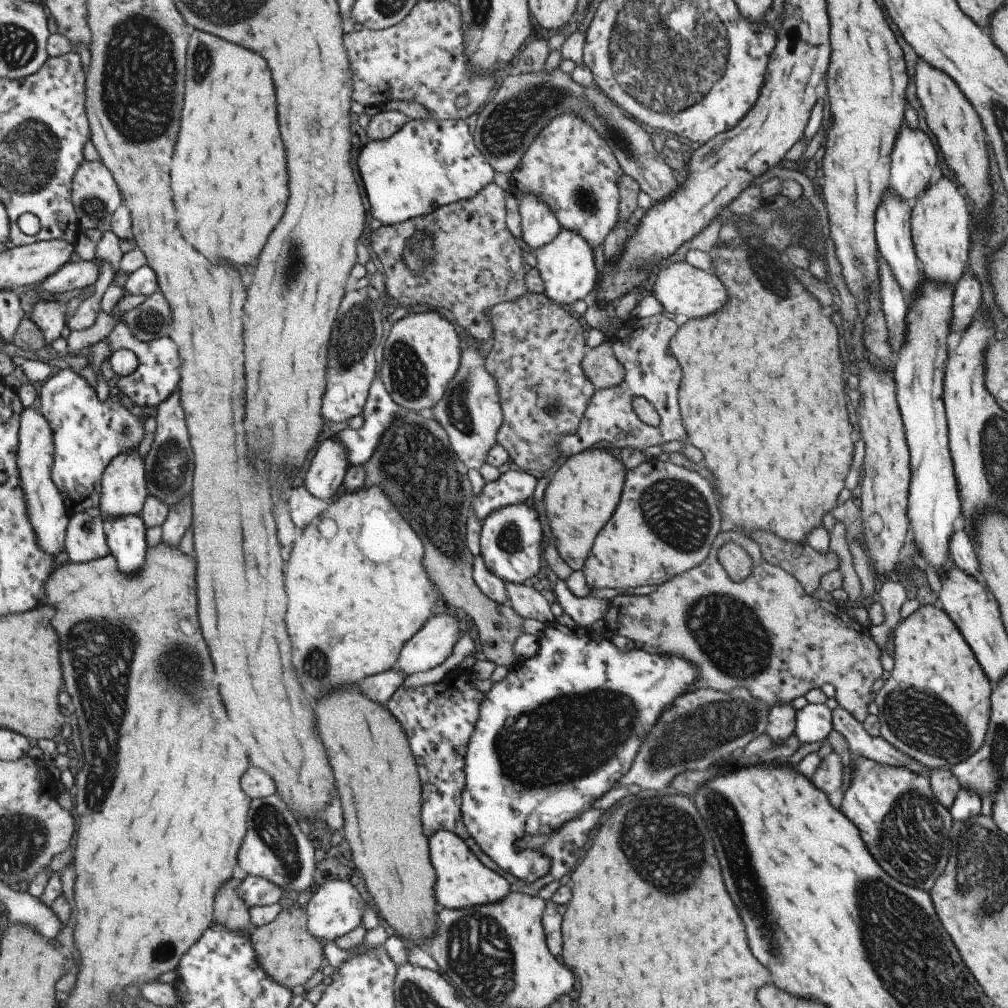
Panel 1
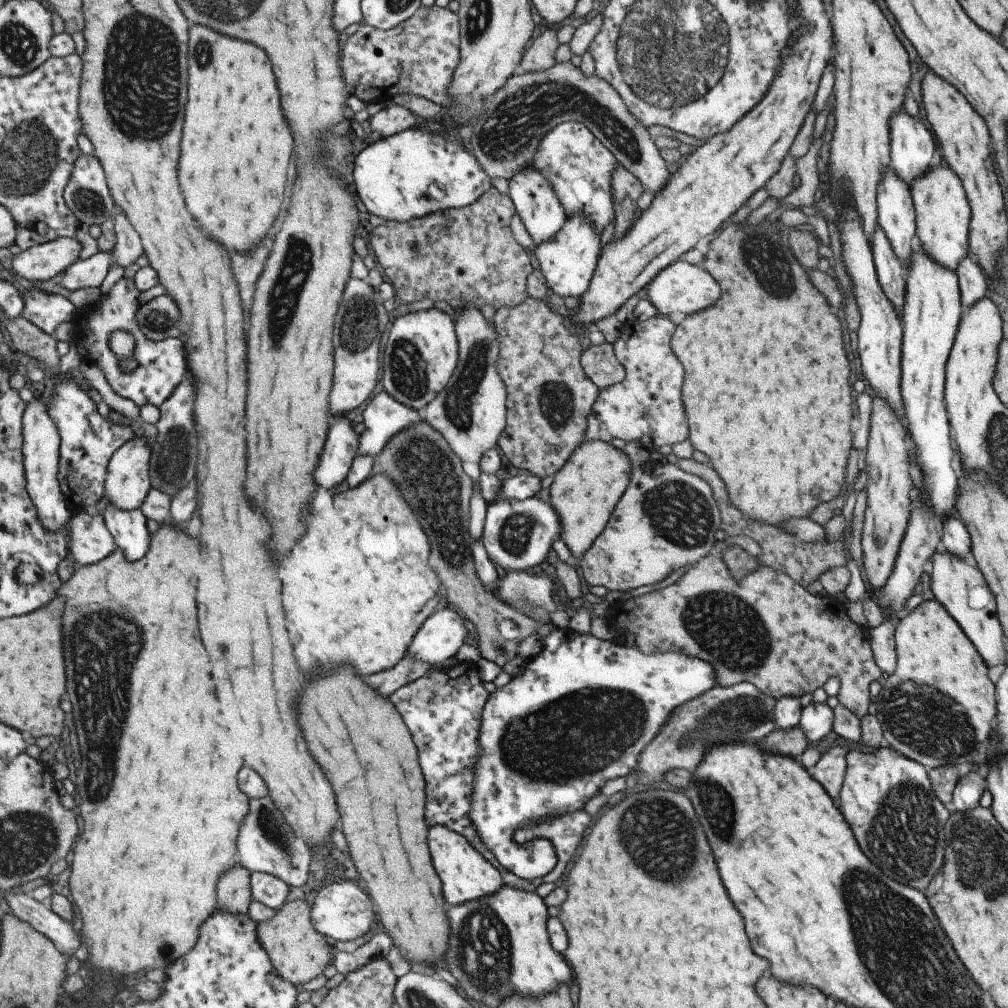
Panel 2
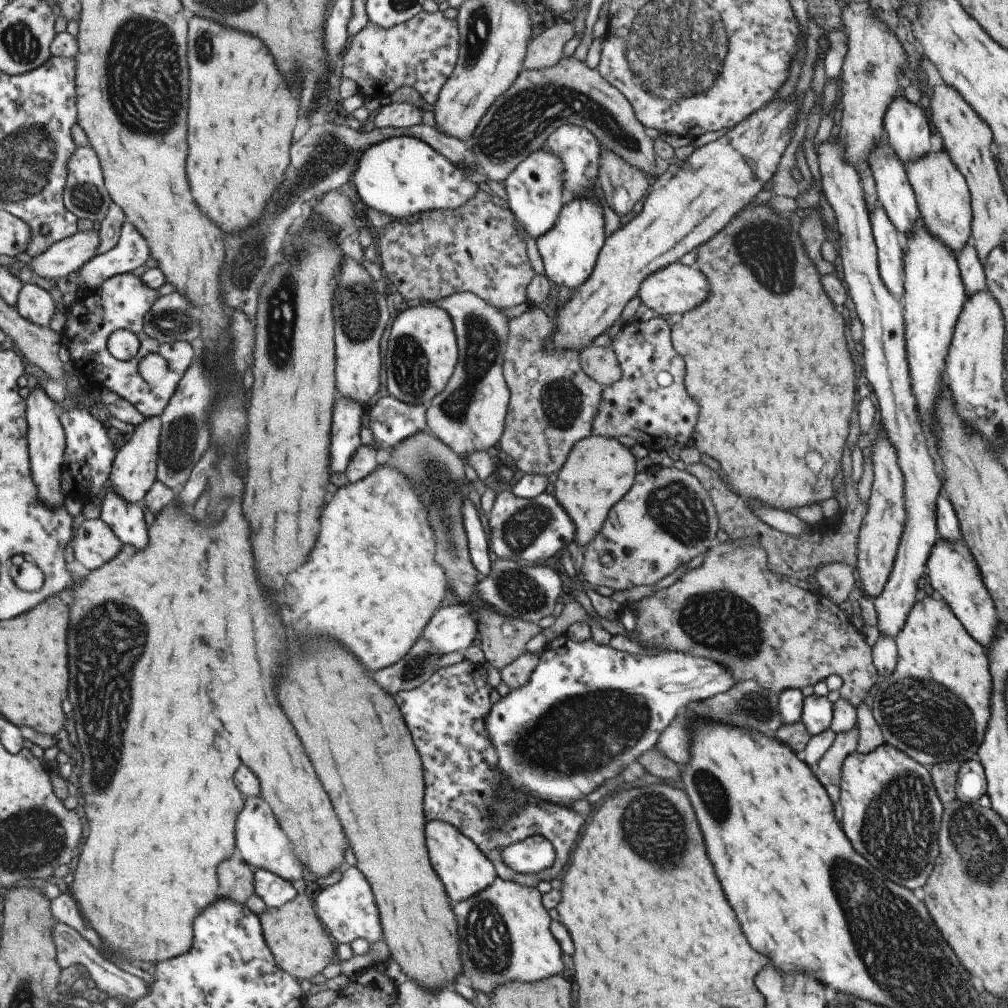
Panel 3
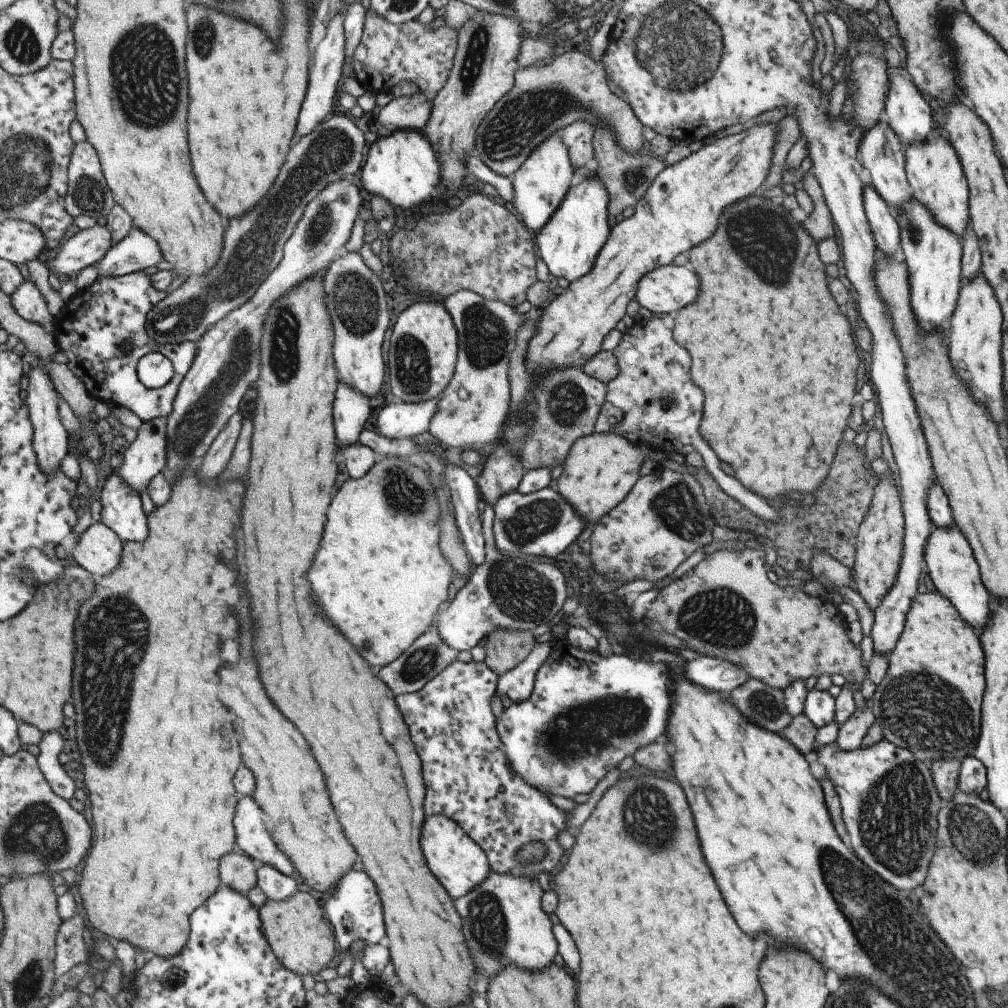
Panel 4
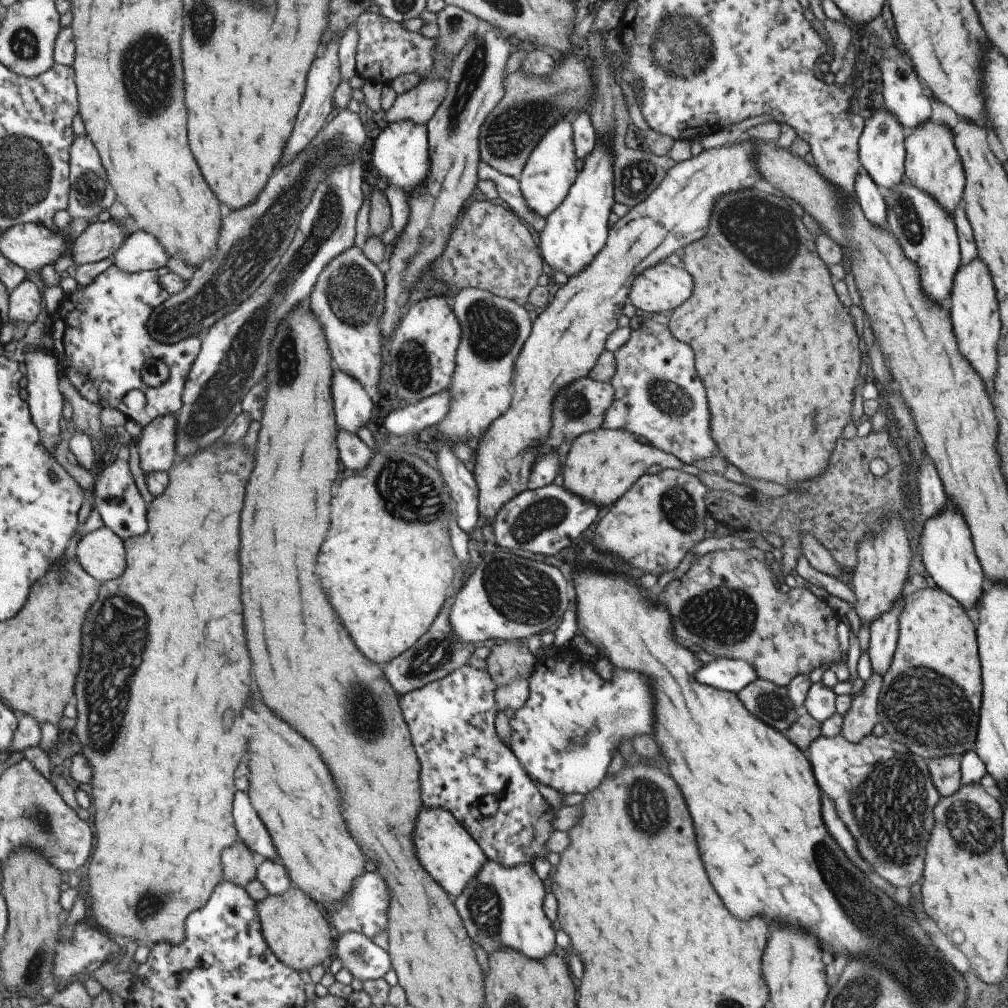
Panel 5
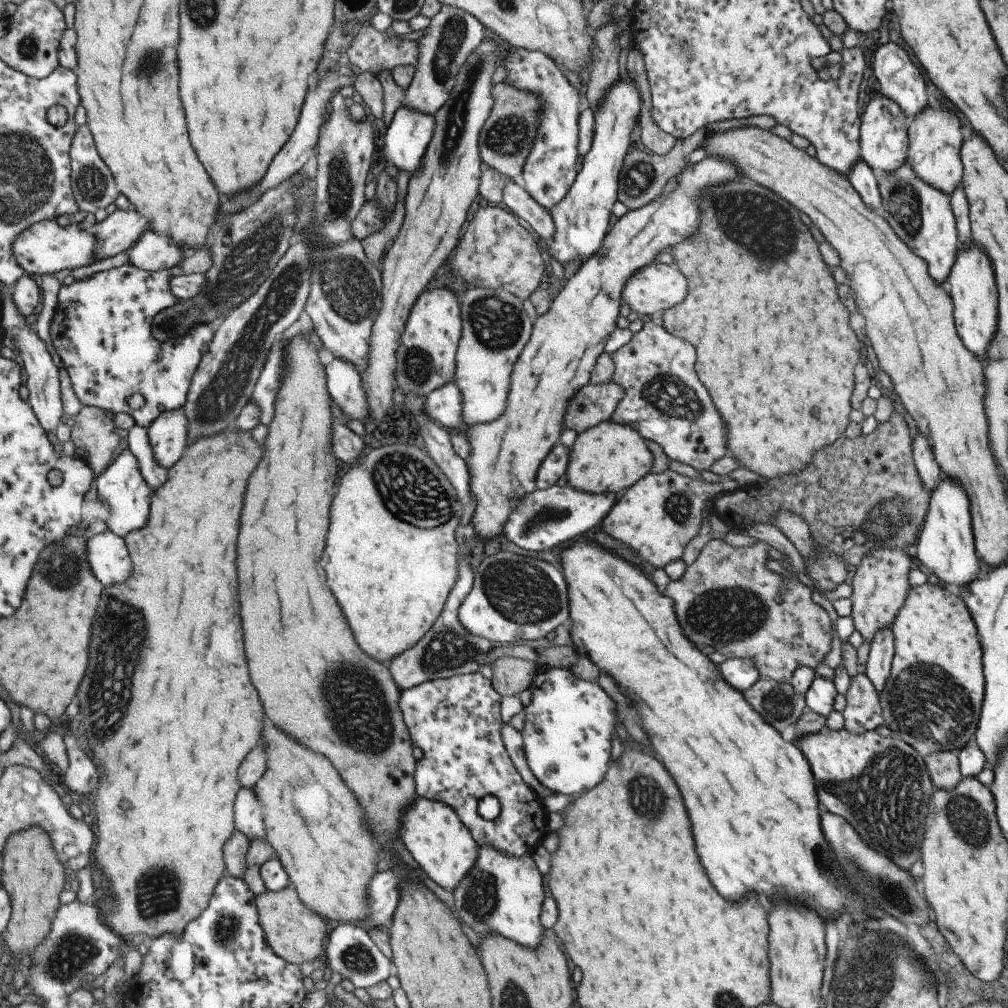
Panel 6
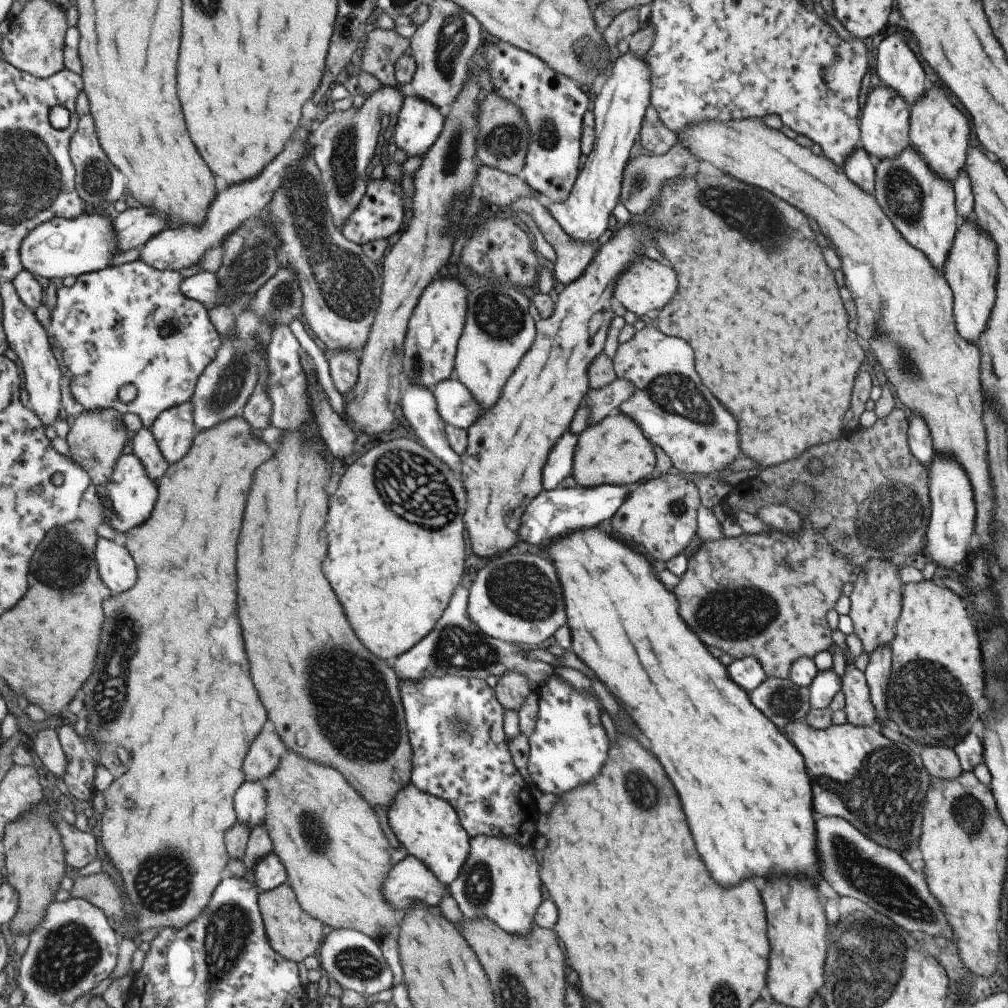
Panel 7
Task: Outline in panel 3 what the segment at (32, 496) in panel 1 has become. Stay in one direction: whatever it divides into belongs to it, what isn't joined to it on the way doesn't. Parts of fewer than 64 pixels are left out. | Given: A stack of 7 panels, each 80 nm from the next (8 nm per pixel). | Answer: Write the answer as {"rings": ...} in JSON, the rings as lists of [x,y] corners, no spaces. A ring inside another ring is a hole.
{"rings":[[[44,380],[37,382],[37,386],[27,397],[27,416],[29,424],[28,443],[30,444],[30,463],[34,472],[34,481],[39,489],[40,497],[48,507],[64,507],[65,492],[62,488],[62,476],[66,462],[66,429],[63,426],[55,402],[43,389]]]}

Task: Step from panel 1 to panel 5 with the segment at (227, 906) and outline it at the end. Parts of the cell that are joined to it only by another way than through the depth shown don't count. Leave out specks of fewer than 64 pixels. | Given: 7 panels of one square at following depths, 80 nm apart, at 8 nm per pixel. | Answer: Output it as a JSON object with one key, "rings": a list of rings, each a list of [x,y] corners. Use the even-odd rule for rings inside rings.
{"rings":[[[239,838],[223,854],[225,880],[246,888],[258,876],[259,862],[255,853]]]}

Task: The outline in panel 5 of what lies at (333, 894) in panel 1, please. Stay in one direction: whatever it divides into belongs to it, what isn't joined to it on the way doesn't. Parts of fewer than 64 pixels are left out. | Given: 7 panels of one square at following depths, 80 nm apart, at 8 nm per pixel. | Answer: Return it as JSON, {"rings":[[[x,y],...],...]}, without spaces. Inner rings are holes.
{"rings":[[[369,872],[365,876],[361,876],[354,887],[350,891],[350,895],[346,899],[346,904],[335,908],[336,912],[329,915],[336,930],[341,933],[355,931],[364,935],[375,936],[381,930],[387,931],[390,923],[390,906],[392,896],[391,889],[387,886],[387,882],[383,880],[381,874]]]}

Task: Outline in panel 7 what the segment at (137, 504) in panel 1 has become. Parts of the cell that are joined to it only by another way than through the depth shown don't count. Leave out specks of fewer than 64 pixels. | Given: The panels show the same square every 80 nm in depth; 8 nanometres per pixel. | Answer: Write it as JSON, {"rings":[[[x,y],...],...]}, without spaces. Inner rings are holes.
{"rings":[[[191,401],[171,407],[154,422],[153,434],[169,464],[178,463],[194,446],[200,431],[194,421],[195,404]]]}

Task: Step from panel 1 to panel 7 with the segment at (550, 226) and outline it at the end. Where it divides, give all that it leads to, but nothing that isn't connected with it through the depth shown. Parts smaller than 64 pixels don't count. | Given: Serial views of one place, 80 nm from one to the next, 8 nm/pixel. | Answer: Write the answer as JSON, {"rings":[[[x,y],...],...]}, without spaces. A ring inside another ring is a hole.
{"rings":[[[490,39],[481,49],[481,60],[494,83],[494,92],[517,105],[531,131],[530,147],[520,176],[541,194],[546,202],[567,200],[579,171],[582,120],[590,96],[585,95],[571,79],[556,73],[540,56],[515,45]]]}

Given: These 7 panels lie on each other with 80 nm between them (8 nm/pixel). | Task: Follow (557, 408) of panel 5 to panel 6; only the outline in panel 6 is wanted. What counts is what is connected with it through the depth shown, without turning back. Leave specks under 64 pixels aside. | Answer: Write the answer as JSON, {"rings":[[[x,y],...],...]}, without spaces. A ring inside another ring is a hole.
{"rings":[[[613,381],[601,384],[588,382],[568,401],[566,412],[571,412],[571,416],[567,416],[567,428],[579,434],[609,420],[623,395],[624,388]]]}

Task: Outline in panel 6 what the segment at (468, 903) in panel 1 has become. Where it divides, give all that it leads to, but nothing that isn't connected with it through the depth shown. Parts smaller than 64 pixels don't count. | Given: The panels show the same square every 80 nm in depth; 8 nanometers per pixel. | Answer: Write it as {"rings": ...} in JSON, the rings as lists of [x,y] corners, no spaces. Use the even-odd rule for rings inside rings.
{"rings":[[[416,796],[417,800],[403,814],[401,836],[406,848],[425,874],[436,884],[453,893],[473,870],[480,846],[459,813],[446,802]]]}

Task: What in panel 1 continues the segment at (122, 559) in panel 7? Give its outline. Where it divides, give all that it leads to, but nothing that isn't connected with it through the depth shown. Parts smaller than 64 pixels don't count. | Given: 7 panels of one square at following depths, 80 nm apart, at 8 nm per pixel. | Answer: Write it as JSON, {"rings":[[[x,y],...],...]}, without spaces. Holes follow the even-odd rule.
{"rings":[[[77,513],[70,517],[66,534],[66,554],[73,563],[91,562],[111,555],[104,518]]]}

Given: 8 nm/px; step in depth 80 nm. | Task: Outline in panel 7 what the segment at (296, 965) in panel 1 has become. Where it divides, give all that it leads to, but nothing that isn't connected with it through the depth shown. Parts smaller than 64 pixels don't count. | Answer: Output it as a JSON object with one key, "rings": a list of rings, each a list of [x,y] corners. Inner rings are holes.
{"rings":[[[289,882],[270,891],[260,891],[258,899],[271,944],[281,956],[296,963],[309,956],[318,956],[326,940],[324,922],[306,912]]]}

